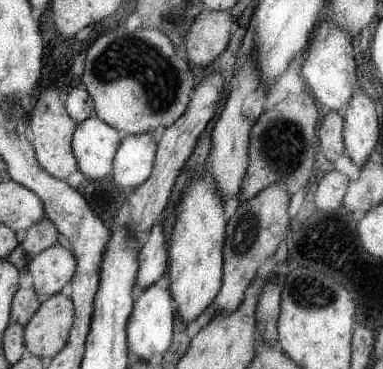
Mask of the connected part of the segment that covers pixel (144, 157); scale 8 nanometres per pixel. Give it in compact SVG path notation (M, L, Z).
M153 133L127 134L114 161L114 174L110 177L112 183L121 189L133 189L150 179L157 158L155 149L158 149L151 135Z

